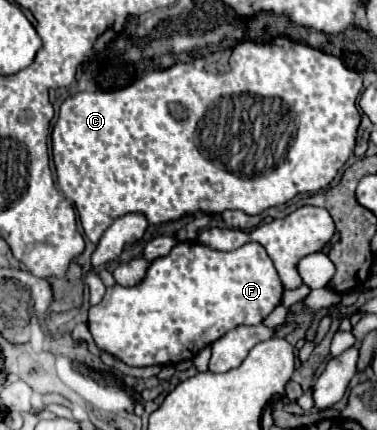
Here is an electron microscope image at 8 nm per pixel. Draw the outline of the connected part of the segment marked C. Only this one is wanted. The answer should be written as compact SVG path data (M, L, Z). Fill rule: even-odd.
M275 38L273 42L269 42L265 46L245 46L245 42L241 42L235 46L233 54L229 52L229 57L230 55L231 58L227 58L225 64L217 64L217 66L205 64L203 60L199 60L199 58L205 57L199 56L195 62L177 63L167 70L149 72L149 74L138 78L135 84L114 90L99 89L92 82L87 90L75 94L75 96L69 96L61 104L59 118L53 126L49 143L50 168L52 172L57 172L57 186L77 208L81 226L93 244L97 244L101 240L103 232L113 224L115 218L129 214L129 212L145 214L149 218L149 224L163 224L169 220L177 220L185 214L195 214L195 212L221 214L223 210L241 210L249 216L257 216L267 208L281 206L281 204L289 202L297 194L317 192L317 190L325 188L337 176L337 172L343 168L343 164L351 158L357 128L361 122L361 114L357 110L357 96L361 92L361 76L357 72L347 70L339 58L325 54L321 50L315 50L307 44L291 42L289 38Z

